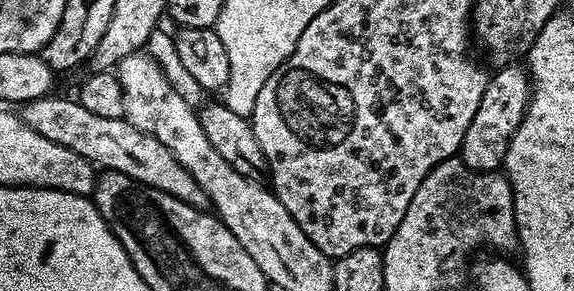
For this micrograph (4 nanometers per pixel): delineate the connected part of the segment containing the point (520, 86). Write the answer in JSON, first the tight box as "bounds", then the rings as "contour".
{"bounds":[458,63,531,172],"contour":[[[513,63],[492,71],[485,86],[485,94],[481,94],[481,106],[477,106],[477,114],[473,114],[473,122],[469,122],[469,130],[465,130],[463,145],[458,150],[463,164],[475,172],[502,169],[509,142],[517,126],[521,126],[530,100],[531,77],[526,67]]]}

